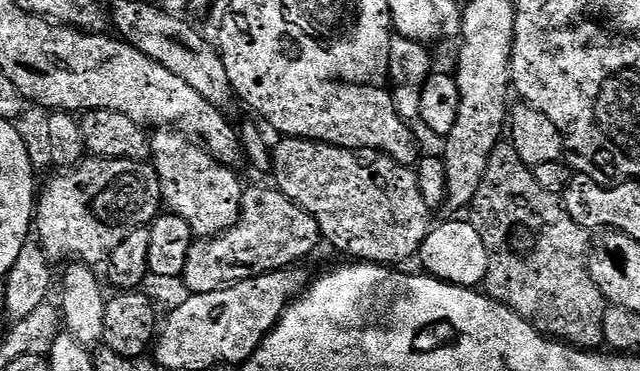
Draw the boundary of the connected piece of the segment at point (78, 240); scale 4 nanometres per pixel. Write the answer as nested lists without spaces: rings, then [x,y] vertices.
[[[83,158],[78,166],[58,173],[47,185],[46,192],[37,196],[37,242],[42,244],[51,261],[73,257],[87,265],[105,264],[116,245],[120,245],[132,229],[151,222],[154,206],[159,206],[161,198],[160,177],[153,162]]]

